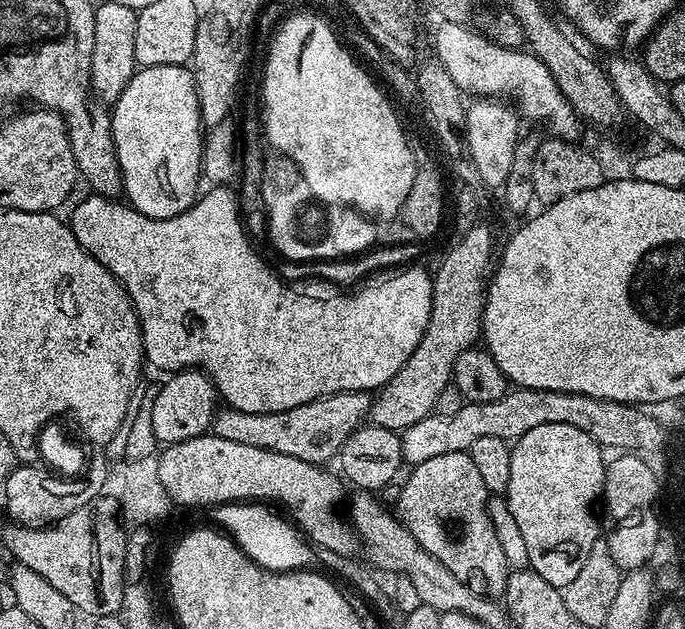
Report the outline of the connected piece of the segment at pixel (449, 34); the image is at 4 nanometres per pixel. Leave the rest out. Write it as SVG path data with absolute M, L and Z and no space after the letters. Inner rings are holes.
M445 20L440 24L434 38L434 56L463 93L492 98L505 95L506 86L514 86L514 104L523 119L547 121L553 137L571 141L578 138L579 116L537 56L525 49L498 46L487 35L472 32L469 25Z

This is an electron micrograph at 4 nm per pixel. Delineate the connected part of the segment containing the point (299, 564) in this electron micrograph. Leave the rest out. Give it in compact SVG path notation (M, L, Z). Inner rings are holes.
M233 501L217 505L211 512L214 521L227 535L231 536L247 556L263 568L273 572L301 571L307 569L316 554L313 545L289 520L268 510L258 502Z

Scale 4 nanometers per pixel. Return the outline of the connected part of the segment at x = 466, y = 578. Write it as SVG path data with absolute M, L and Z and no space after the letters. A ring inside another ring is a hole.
M455 452L454 454L438 454L438 458L430 458L430 462L422 462L411 469L408 481L400 488L400 497L396 500L394 515L401 524L414 534L418 546L426 550L458 582L462 582L468 589L478 596L490 596L500 598L504 595L504 587L508 581L510 571L506 562L506 554L502 554L502 546L498 543L498 534L494 534L494 526L488 517L489 493L478 475L478 469L474 467L474 458L470 458L467 452Z

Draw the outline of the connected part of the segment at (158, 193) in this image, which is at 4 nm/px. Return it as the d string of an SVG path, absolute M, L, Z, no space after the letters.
M185 65L141 67L130 78L126 90L111 105L114 146L124 179L127 203L155 220L174 218L192 207L198 199L196 187L202 184L202 123L195 78Z

